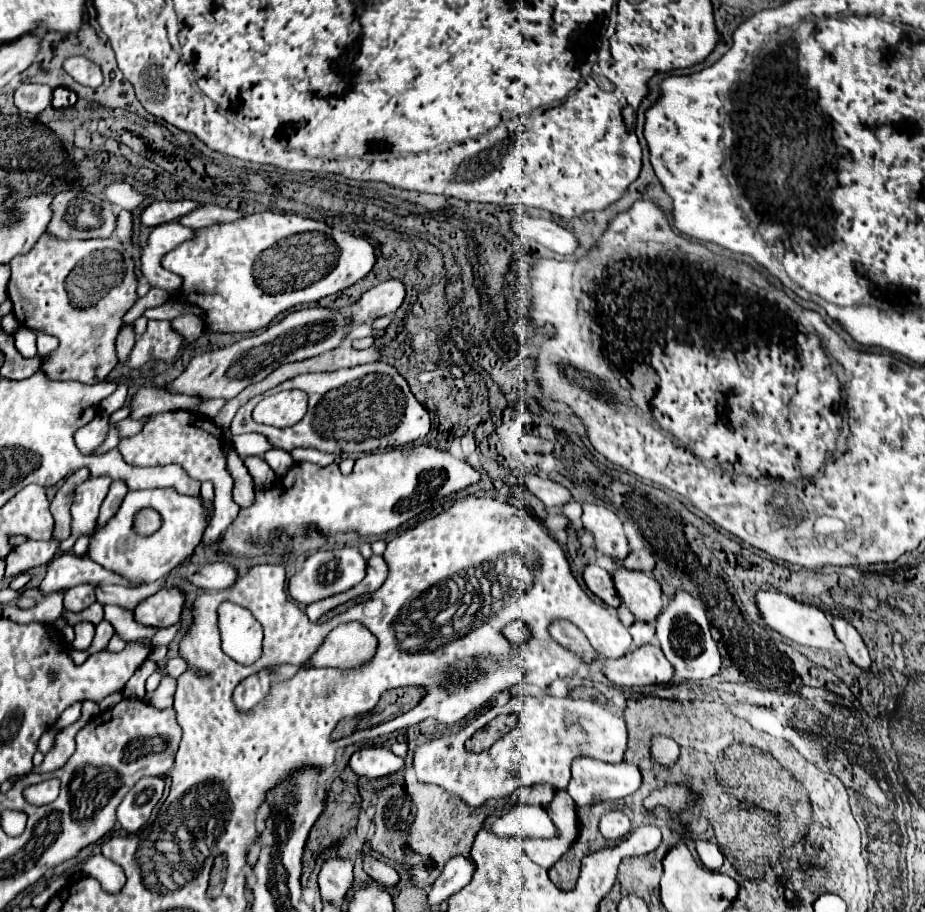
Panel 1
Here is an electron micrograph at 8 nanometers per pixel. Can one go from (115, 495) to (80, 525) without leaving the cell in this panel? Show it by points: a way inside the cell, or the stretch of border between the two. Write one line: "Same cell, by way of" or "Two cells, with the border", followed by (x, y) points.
Two cells, with the border (96, 531), (95, 526), (99, 517), (99, 510), (113, 480)

